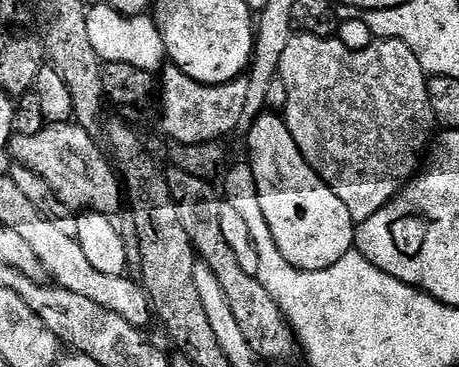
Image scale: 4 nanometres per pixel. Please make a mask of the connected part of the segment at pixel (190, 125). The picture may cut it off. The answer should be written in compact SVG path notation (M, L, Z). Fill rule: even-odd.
M167 66L161 72L161 120L172 141L181 144L203 144L222 141L239 123L245 120L245 100L249 80L240 78L224 84L202 84L189 78L180 68Z

